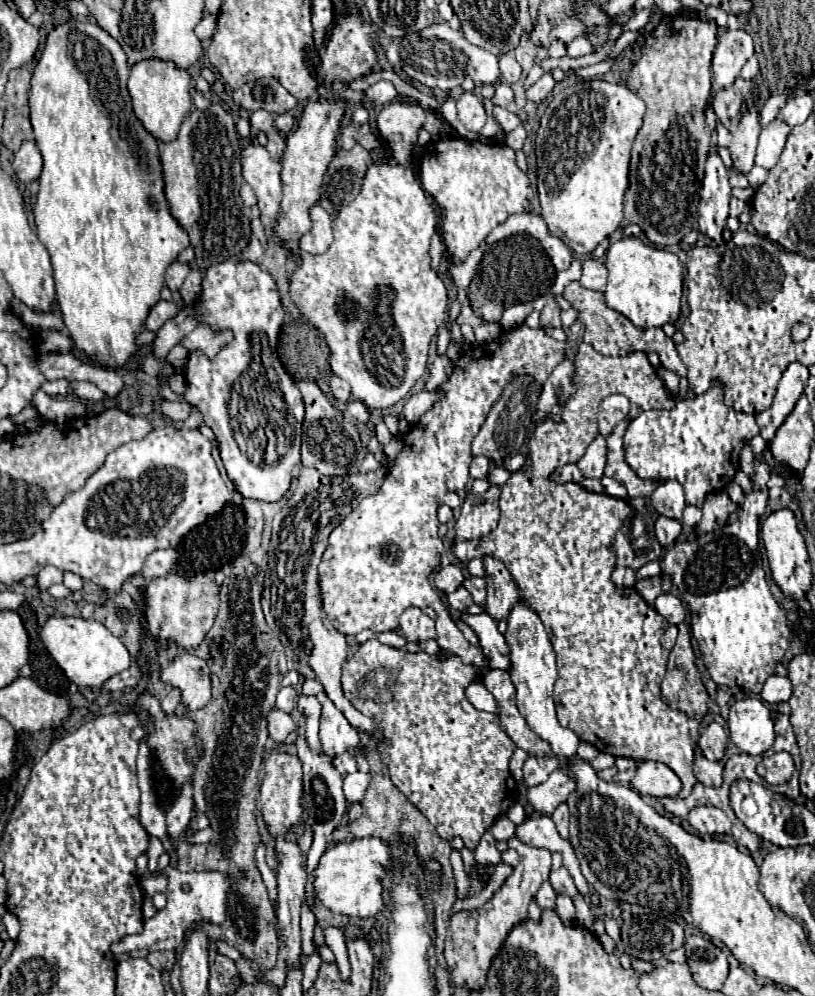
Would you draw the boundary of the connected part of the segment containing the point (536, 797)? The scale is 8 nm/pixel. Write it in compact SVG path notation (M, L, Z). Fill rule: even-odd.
M555 769L545 783L527 789L527 799L539 813L551 815L555 807L565 803L575 789L577 781L563 769Z

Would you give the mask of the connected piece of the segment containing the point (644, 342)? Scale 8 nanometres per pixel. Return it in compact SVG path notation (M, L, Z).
M571 281L565 291L563 291L563 297L571 303L571 307L575 307L579 311L579 321L585 325L585 335L583 335L583 341L589 343L597 353L601 355L611 355L611 357L617 357L617 355L629 355L633 351L645 351L645 353L659 353L659 359L661 359L661 365L673 373L677 373L679 377L683 377L687 373L683 361L679 359L677 355L677 349L673 345L673 341L663 333L663 329L637 329L625 315L621 315L619 311L607 307L605 303L605 295L603 293L597 293L597 291L589 291L585 287L581 287L579 281Z

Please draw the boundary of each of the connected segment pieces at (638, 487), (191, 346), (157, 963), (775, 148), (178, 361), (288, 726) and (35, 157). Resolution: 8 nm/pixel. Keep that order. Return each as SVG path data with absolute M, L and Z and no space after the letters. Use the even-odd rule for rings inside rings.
M627 467L625 469L625 477L621 477L621 481L625 483L625 489L631 497L649 497L653 493L653 489L659 485L659 483L647 483L647 481L639 481L639 477L635 477L631 473L631 469Z
M197 325L187 337L181 339L181 345L187 351L195 351L201 349L209 359L213 359L227 343L233 341L233 333L231 331L221 331L221 333L213 333L207 325Z
M153 951L147 955L147 961L161 971L171 971L175 965L175 953L173 951Z
M773 119L765 129L761 129L755 165L771 169L777 163L789 133L791 133L791 127L781 119Z
M175 345L175 349L171 349L171 353L167 355L167 361L169 361L173 367L183 367L187 355L189 355L189 353L187 353L181 345Z
M273 707L273 709L269 709L269 713L267 713L267 727L269 727L271 739L273 739L277 745L281 745L281 743L285 741L285 737L287 737L291 731L297 729L297 723L295 723L295 719L293 719L291 713L285 713L285 711Z
M23 141L23 145L19 147L13 159L13 169L17 173L17 179L21 183L29 183L39 177L41 167L43 167L43 161L35 141Z

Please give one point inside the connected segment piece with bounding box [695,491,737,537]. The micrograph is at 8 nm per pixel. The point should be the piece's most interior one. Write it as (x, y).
(717, 507)

